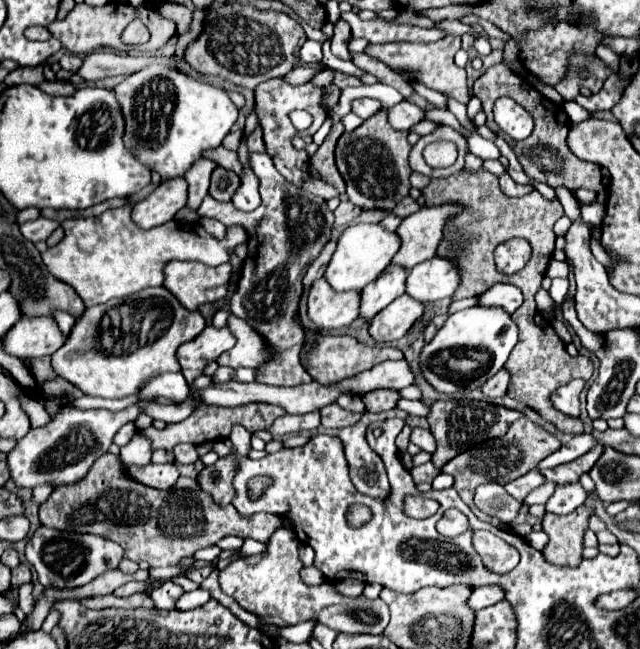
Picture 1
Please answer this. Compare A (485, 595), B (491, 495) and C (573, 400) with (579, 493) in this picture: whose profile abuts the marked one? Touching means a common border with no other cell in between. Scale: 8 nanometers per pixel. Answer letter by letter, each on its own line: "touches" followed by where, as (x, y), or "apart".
A: apart
B: apart
C: apart

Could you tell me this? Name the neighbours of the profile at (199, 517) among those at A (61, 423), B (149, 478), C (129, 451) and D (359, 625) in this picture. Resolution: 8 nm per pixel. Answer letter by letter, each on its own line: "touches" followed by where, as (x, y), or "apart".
A: touches (83, 476)
B: touches (147, 484)
C: touches (122, 461)
D: touches (273, 532)

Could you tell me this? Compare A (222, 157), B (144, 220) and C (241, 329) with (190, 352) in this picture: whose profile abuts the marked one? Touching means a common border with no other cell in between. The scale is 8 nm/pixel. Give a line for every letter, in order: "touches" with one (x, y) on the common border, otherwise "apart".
A: apart
B: apart
C: touches (231, 346)

